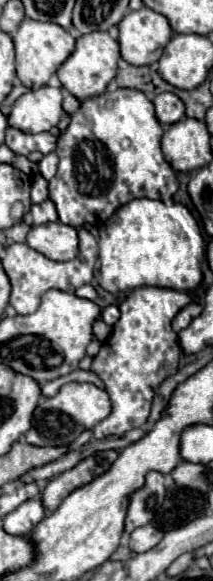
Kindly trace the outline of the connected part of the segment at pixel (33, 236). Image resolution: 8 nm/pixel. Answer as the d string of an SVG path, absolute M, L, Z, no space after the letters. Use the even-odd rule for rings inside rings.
M45 223L31 227L27 245L53 261L71 261L79 255L79 237L71 225Z

